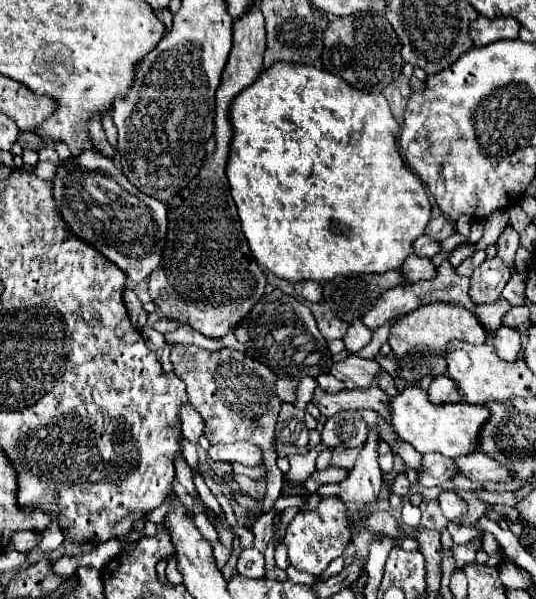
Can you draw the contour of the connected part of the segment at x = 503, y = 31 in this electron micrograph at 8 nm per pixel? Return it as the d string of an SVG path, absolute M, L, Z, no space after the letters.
M478 17L470 25L470 37L476 47L484 47L500 39L516 39L518 31L520 25L512 17L498 17L498 19Z

